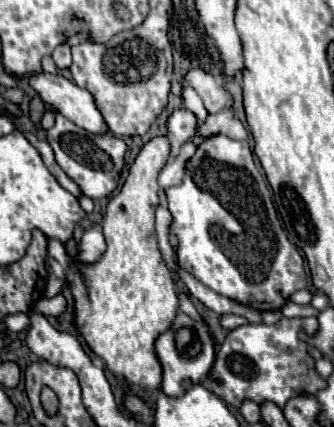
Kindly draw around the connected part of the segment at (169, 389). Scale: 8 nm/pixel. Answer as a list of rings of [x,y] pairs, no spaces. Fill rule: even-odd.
[[[182,311],[176,313],[170,329],[164,331],[162,335],[158,335],[158,339],[154,343],[154,351],[156,351],[156,357],[162,365],[162,391],[166,395],[180,395],[180,391],[184,391],[184,387],[186,387],[184,383],[204,383],[206,377],[208,377],[208,371],[212,369],[212,363],[214,363],[214,343],[212,343],[212,337],[210,337],[210,327],[206,323],[194,321],[192,317],[188,317]],[[180,327],[190,327],[198,333],[198,339],[202,343],[202,351],[196,357],[184,357],[184,355],[180,355],[180,351],[176,351],[174,335]]]

